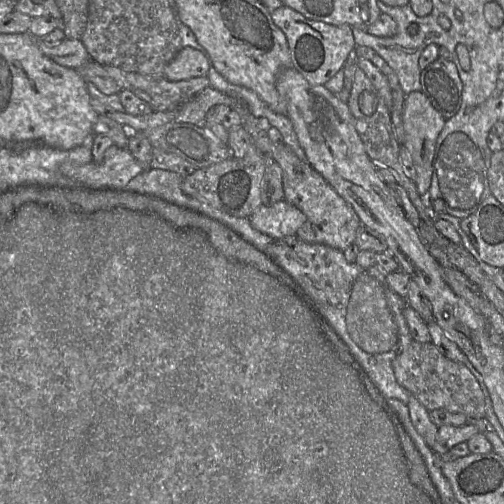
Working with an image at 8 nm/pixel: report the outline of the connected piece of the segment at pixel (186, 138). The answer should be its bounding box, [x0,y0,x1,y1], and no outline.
[142,120,230,168]

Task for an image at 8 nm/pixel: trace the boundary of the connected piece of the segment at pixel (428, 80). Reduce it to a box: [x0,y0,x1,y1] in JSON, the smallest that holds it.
[420,57,463,120]

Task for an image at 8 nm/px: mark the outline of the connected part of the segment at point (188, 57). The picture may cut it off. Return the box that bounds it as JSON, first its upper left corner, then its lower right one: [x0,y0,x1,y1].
[163,47,209,81]

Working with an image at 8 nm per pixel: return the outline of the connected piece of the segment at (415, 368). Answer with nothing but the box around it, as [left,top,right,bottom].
[392,342,486,418]

